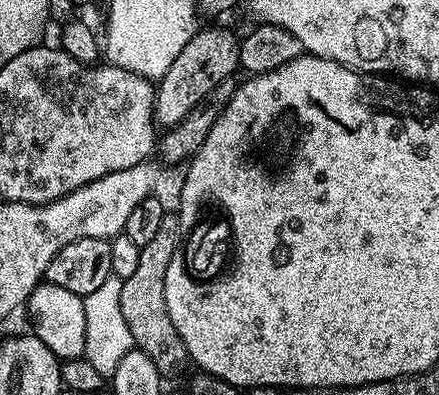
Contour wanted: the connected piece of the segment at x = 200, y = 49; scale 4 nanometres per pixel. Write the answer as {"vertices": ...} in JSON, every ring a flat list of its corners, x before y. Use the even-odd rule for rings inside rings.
{"vertices":[[198,29,183,52,175,56,175,64,171,64,171,68,167,68,165,75,156,83,154,123,161,128,179,125,223,79,233,78,238,73,240,51,238,35,233,35,231,31]]}

